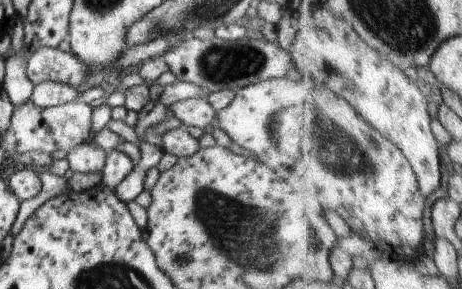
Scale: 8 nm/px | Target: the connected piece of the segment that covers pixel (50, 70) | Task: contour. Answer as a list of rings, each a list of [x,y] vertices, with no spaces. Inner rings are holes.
[[[58,47],[40,48],[30,55],[27,64],[28,80],[32,82],[32,86],[58,82],[77,88],[84,80],[84,72],[88,70],[88,66],[84,66],[84,62],[80,62],[74,54],[62,52]]]

